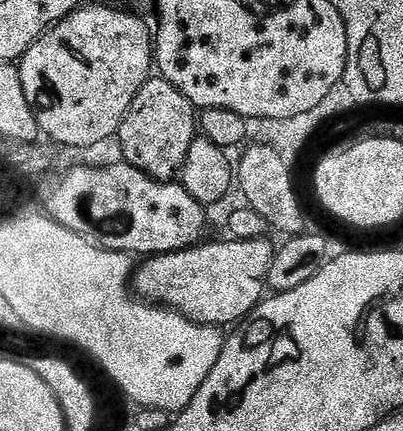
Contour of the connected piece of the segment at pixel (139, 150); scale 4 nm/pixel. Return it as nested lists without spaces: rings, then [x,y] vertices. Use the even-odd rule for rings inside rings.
[[[162,76],[152,77],[137,92],[117,135],[122,161],[159,182],[172,181],[183,169],[189,144],[197,137],[197,107]]]

